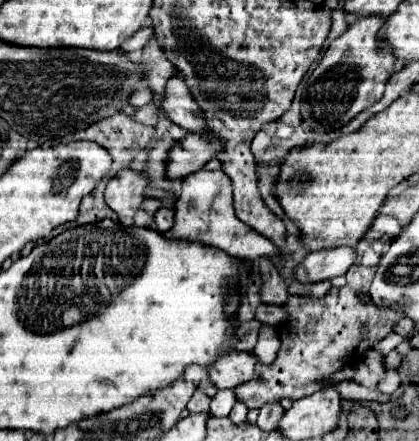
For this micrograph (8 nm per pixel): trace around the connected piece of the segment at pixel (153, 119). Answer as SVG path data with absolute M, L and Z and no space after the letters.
M149 103L149 105L141 107L133 117L135 117L139 123L145 123L145 125L157 125L159 113L161 113L161 107L157 107L155 103Z

